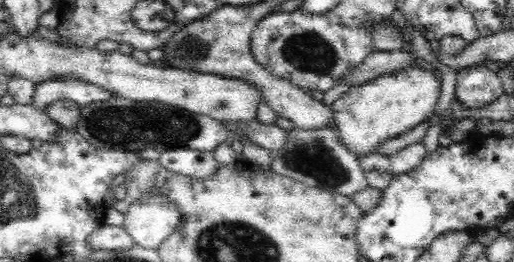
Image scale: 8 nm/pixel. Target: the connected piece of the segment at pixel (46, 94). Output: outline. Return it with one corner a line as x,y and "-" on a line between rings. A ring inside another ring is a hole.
52,78
36,84
33,106
46,112
50,104
61,101
62,98
68,98
82,107
90,102
108,100
111,96
109,91
102,90
100,86
92,86
76,78

